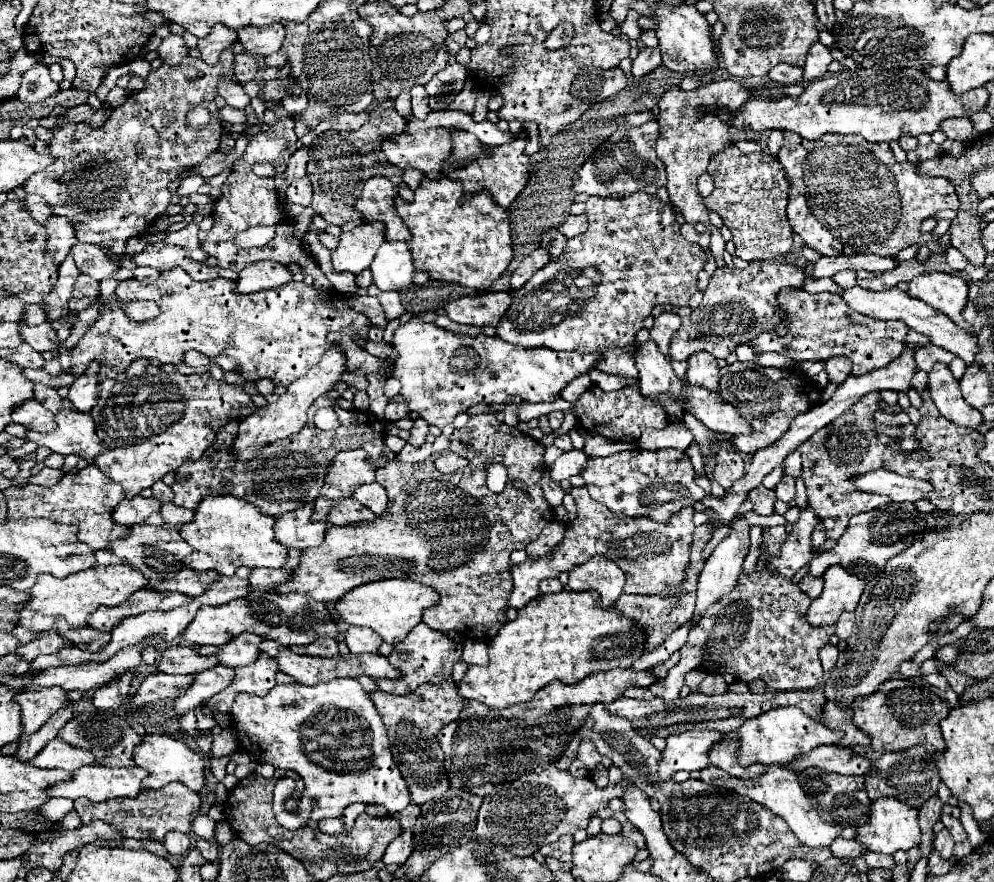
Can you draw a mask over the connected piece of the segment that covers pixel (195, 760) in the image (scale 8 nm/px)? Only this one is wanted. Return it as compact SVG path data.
M146 734L144 742L134 750L134 762L148 770L150 776L142 782L144 788L162 788L170 782L182 782L190 790L200 792L204 788L204 758L190 750L184 742L164 734Z

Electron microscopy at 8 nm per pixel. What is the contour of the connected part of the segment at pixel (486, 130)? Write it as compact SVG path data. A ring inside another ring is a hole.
M432 110L428 114L426 120L416 120L410 118L406 132L400 136L394 136L386 142L382 142L382 154L386 156L386 160L398 168L418 168L422 172L426 172L426 176L430 180L434 178L442 178L442 166L446 162L446 158L450 158L452 154L452 130L464 130L464 132L472 132L482 146L486 148L494 148L494 146L502 146L506 142L512 142L514 138L518 138L518 134L506 130L502 132L496 124L492 124L490 120L484 122L474 122L470 114L466 112L454 112L454 110Z

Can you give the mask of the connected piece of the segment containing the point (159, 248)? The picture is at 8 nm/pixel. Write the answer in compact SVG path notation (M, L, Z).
M156 242L156 244L146 244L142 254L136 254L132 258L138 266L152 266L160 272L172 270L172 268L182 268L186 270L192 278L194 278L194 260L190 260L186 256L186 252L178 246L170 246L164 242Z

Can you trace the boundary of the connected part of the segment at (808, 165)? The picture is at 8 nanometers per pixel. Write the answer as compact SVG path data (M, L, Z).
M784 132L784 144L777 154L786 176L790 178L788 222L792 230L820 256L840 254L878 254L894 256L896 252L918 244L920 224L940 210L958 210L960 202L950 180L940 176L916 174L916 164L898 164L886 142L872 144L862 136L824 134L816 142L808 142L794 132Z

